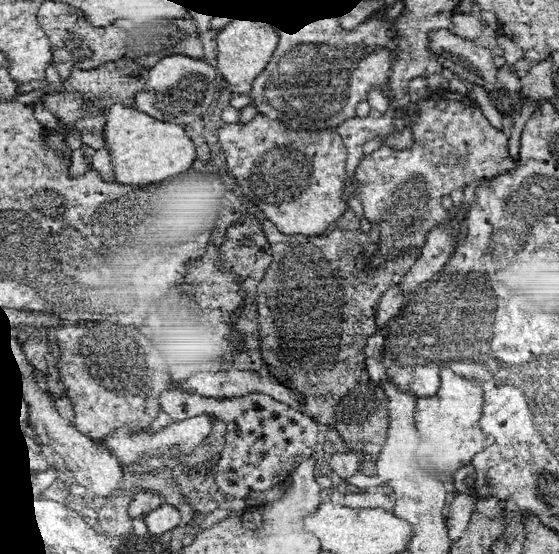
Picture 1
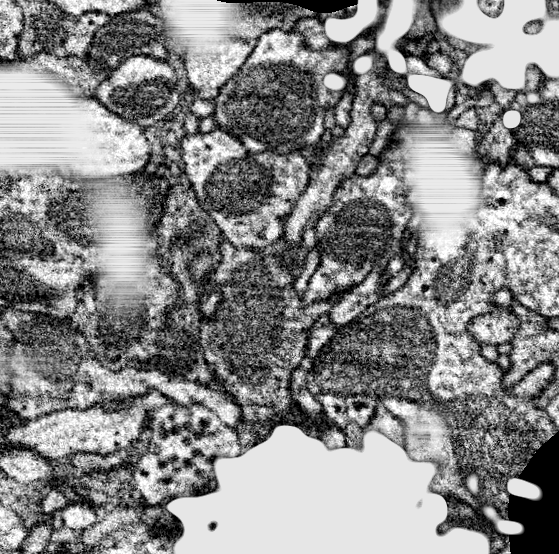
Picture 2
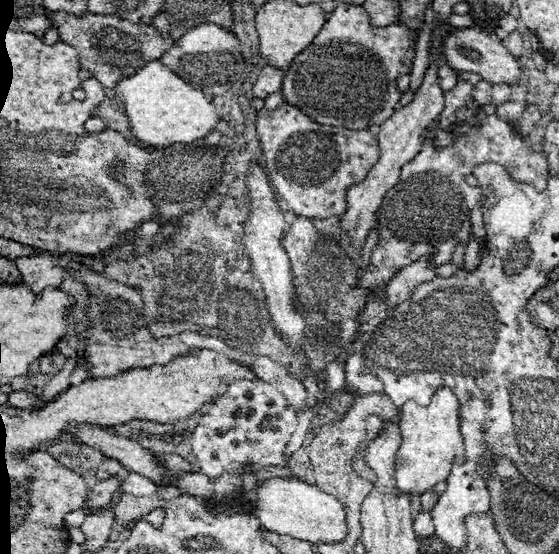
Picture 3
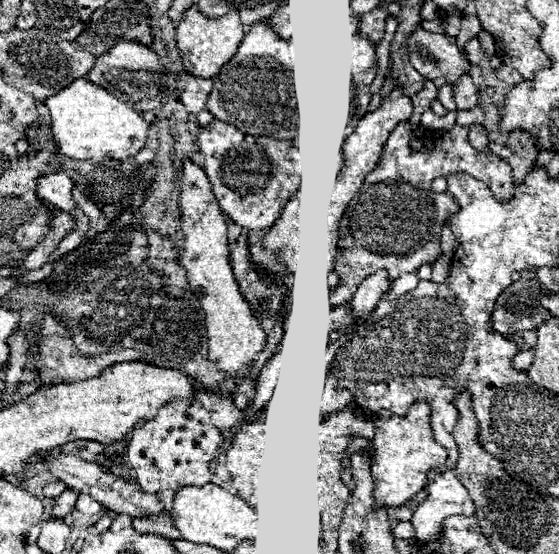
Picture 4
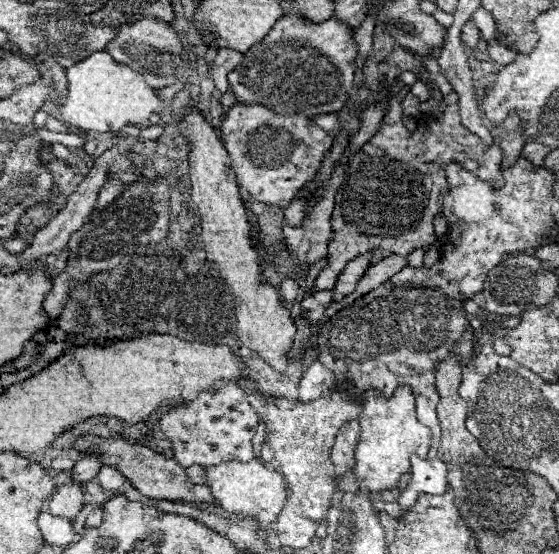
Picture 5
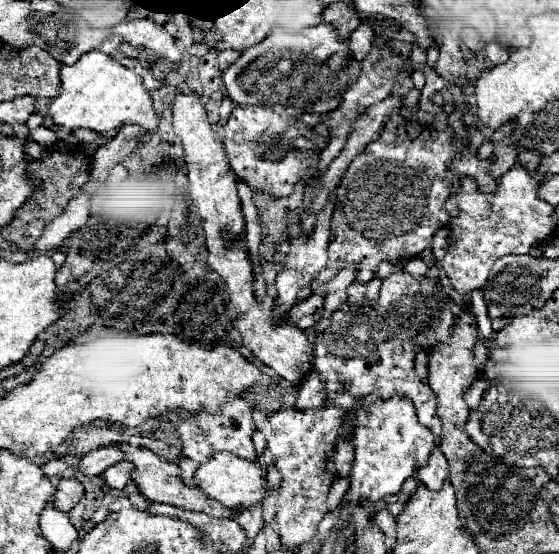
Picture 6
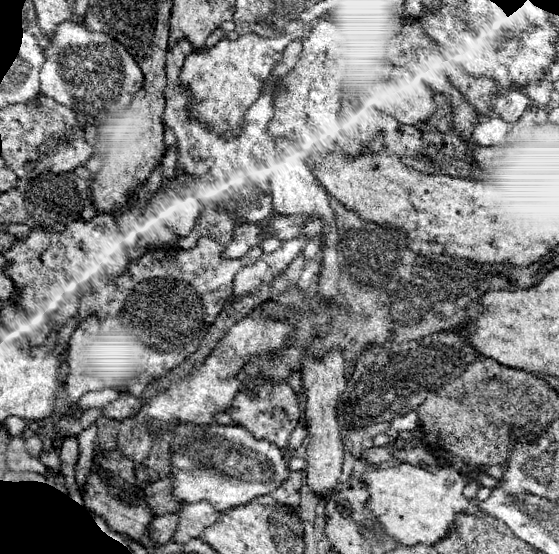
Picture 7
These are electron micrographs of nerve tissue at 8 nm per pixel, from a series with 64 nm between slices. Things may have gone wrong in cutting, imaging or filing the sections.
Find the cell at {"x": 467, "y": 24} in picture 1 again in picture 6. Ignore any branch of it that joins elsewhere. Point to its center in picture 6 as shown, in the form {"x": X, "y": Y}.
{"x": 471, "y": 36}

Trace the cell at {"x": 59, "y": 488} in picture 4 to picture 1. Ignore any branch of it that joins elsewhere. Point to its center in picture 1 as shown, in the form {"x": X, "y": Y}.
{"x": 146, "y": 501}

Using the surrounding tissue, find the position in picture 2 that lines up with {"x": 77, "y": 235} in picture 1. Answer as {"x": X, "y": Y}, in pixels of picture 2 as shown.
{"x": 28, "y": 219}

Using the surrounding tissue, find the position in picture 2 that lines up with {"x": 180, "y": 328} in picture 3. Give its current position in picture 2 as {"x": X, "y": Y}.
{"x": 117, "y": 363}

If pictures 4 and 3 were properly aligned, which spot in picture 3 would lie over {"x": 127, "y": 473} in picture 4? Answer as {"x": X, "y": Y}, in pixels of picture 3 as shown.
{"x": 193, "y": 459}

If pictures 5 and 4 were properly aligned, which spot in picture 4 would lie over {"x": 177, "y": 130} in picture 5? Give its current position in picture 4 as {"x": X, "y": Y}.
{"x": 157, "y": 156}

